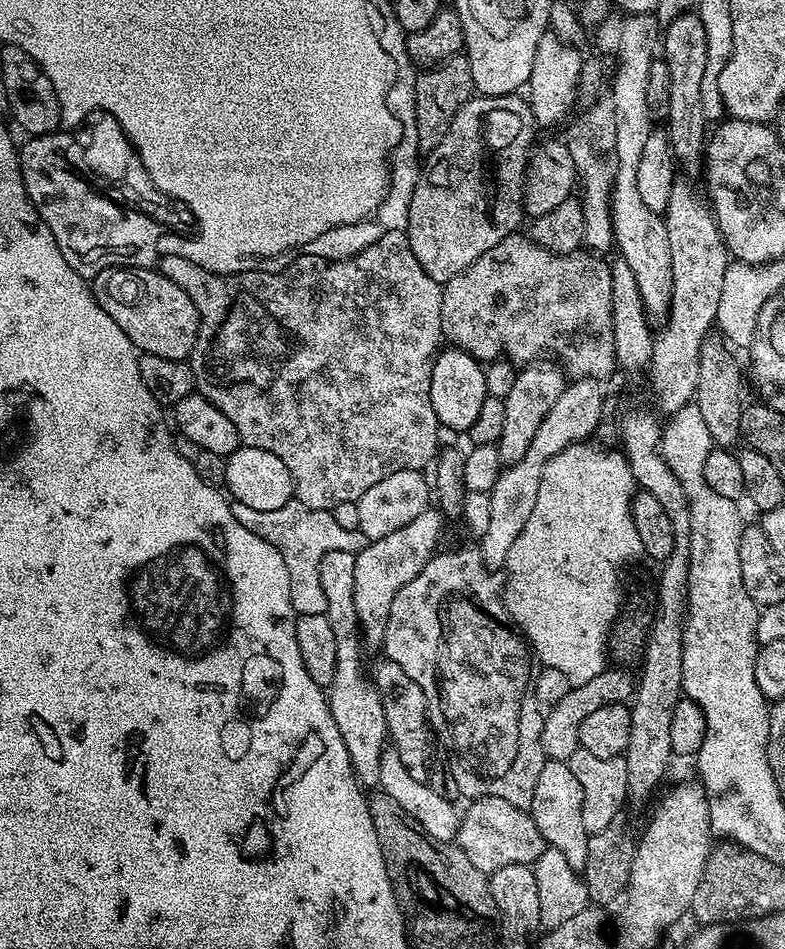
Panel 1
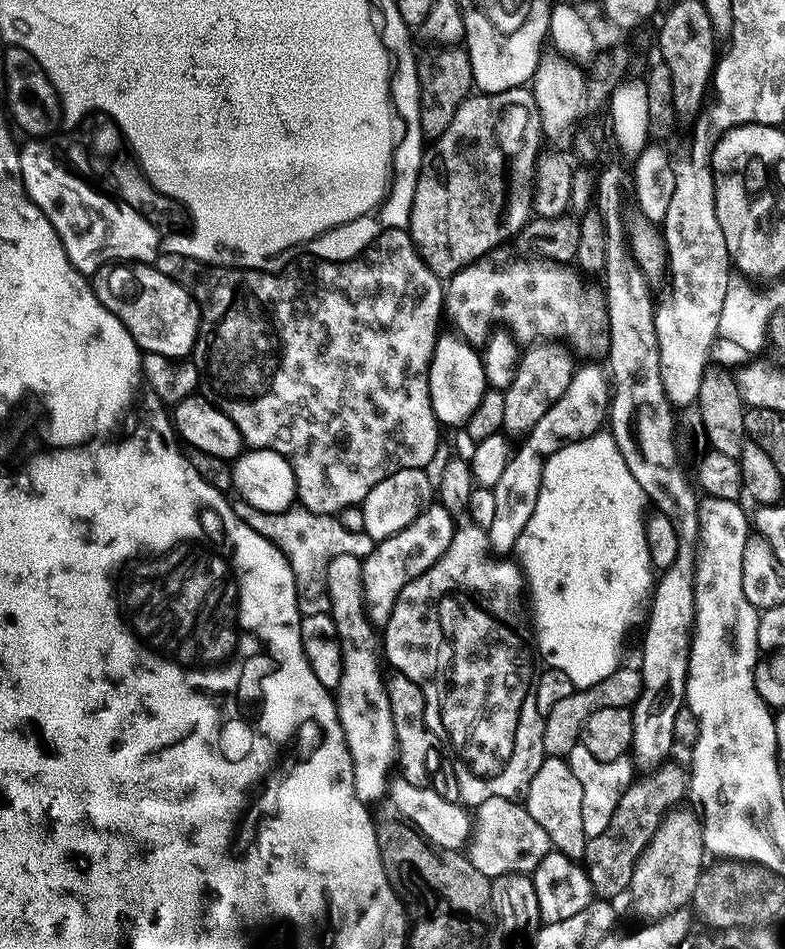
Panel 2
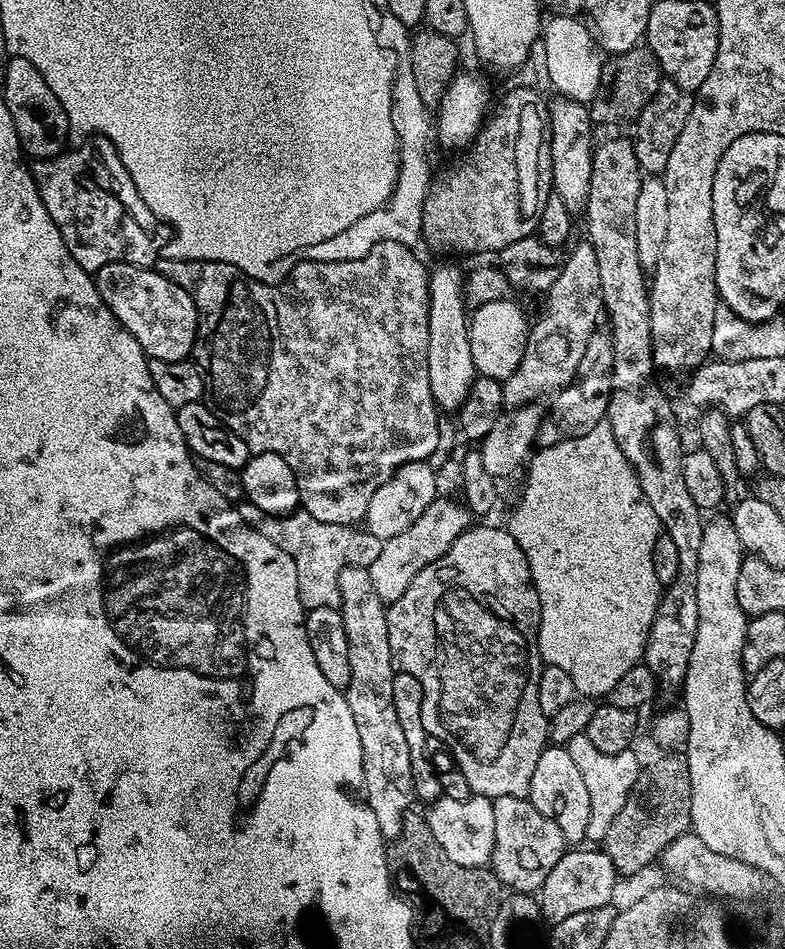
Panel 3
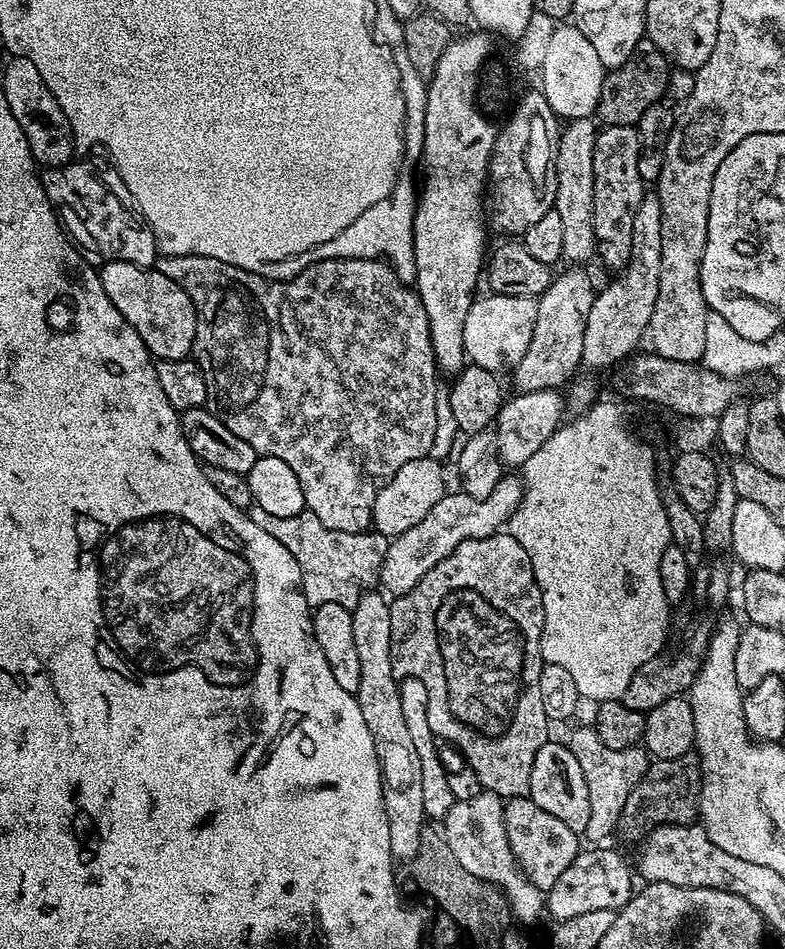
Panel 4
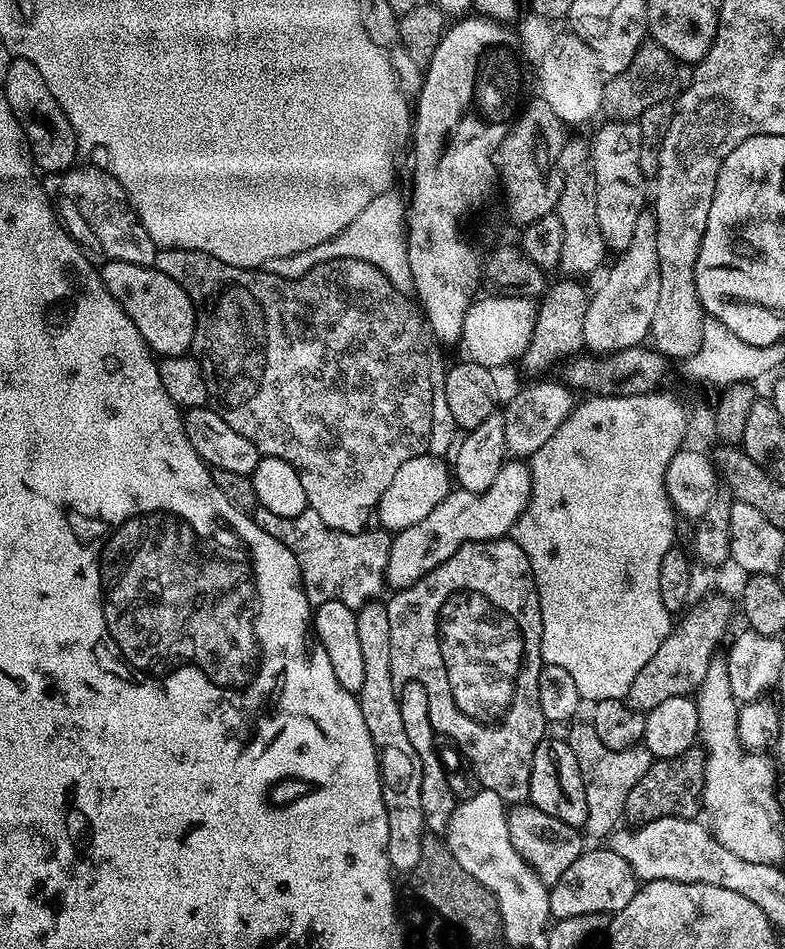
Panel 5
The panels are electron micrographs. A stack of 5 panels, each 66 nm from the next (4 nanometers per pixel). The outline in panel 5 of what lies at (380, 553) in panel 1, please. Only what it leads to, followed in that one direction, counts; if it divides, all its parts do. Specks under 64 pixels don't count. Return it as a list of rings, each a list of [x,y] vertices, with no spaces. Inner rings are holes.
[[[512,458],[504,463],[498,478],[494,478],[494,486],[487,488],[485,492],[465,492],[453,490],[448,496],[422,518],[422,522],[414,522],[414,526],[406,526],[401,532],[392,536],[390,546],[390,558],[386,562],[386,584],[389,589],[399,590],[409,588],[414,582],[422,579],[430,570],[434,570],[450,554],[454,554],[463,544],[476,544],[479,540],[498,540],[507,537],[512,527],[524,512],[528,499],[532,496],[532,470],[523,459]]]

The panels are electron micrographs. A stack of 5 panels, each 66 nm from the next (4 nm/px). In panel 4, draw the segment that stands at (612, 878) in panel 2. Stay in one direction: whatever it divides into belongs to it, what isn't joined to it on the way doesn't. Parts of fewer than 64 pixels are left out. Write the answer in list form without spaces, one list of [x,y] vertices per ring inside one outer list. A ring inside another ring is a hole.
[[[695,751],[682,754],[681,757],[653,759],[646,774],[630,790],[626,806],[620,815],[621,833],[644,838],[653,828],[662,824],[692,824],[700,810],[700,758]]]

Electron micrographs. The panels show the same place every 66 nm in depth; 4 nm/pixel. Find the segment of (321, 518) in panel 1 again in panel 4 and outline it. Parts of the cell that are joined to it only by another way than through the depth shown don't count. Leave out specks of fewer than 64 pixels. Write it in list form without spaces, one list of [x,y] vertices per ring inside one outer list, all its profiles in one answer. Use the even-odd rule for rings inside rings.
[[[253,504],[247,509],[248,516],[255,524],[262,526],[294,554],[300,567],[300,591],[304,593],[309,609],[314,610],[326,602],[338,602],[338,606],[353,608],[360,595],[379,581],[382,558],[386,558],[389,537],[381,532],[369,530],[358,534],[346,534],[342,530],[330,530],[314,518],[307,510],[290,518],[278,518]]]

